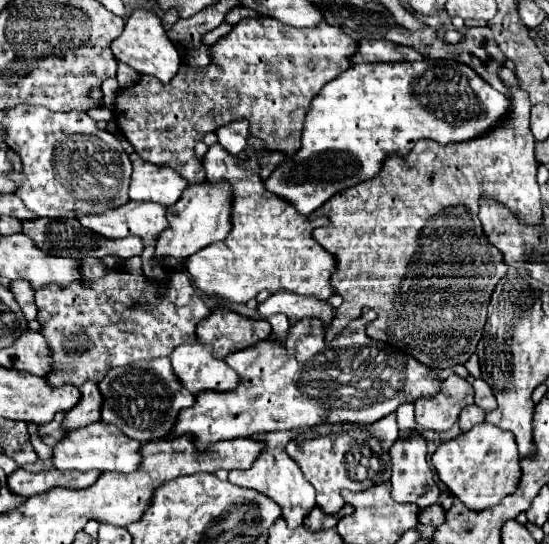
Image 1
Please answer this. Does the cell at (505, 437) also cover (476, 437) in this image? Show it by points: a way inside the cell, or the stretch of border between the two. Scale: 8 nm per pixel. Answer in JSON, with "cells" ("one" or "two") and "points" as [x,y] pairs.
{"cells":"one","points":[[491,437]]}

